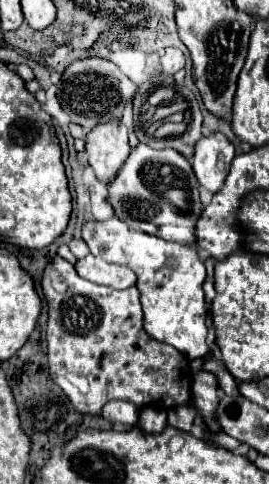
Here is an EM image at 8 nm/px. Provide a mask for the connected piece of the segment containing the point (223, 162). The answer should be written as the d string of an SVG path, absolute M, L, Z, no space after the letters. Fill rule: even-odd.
M210 133L196 143L192 169L202 187L218 193L224 187L232 159L236 157L234 145L222 133Z

